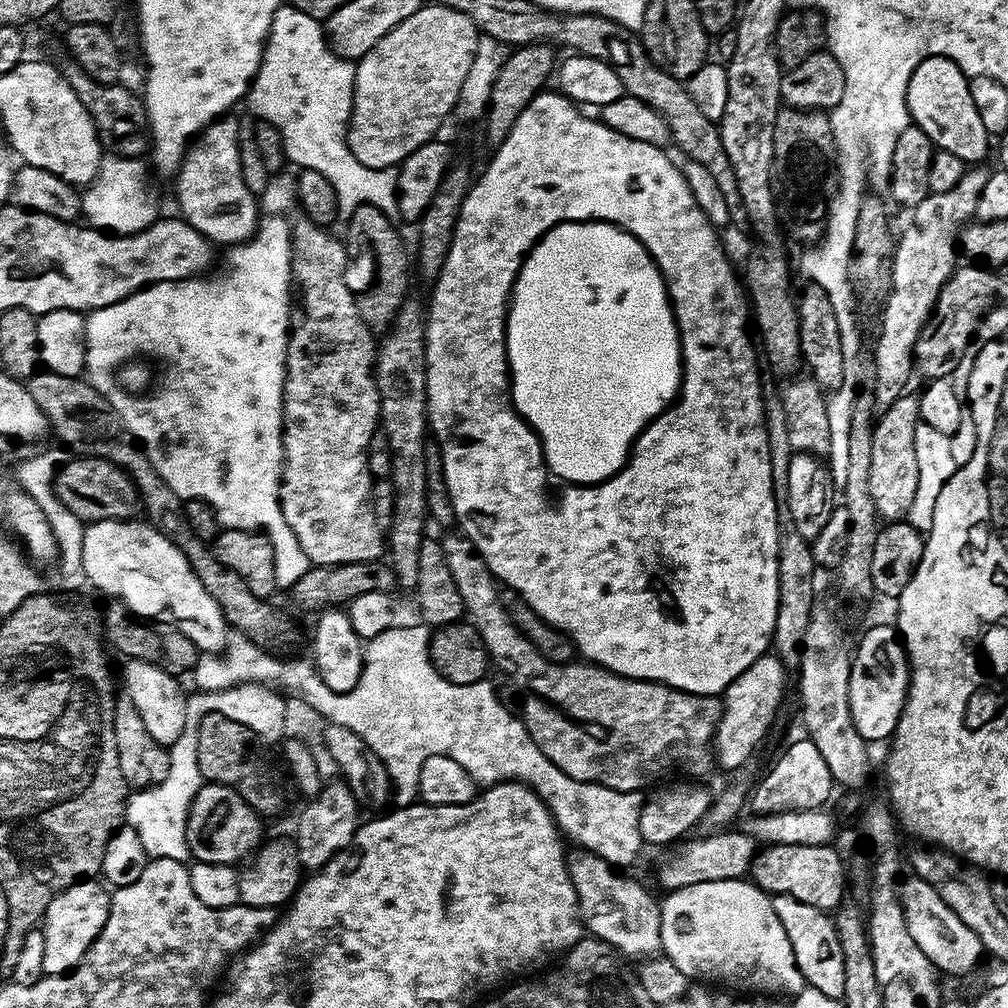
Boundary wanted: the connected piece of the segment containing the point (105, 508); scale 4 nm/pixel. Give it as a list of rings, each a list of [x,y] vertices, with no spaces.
[[[77,455],[76,460],[61,463],[54,477],[56,497],[65,508],[85,522],[93,520],[127,520],[138,512],[138,497],[132,479],[118,466],[102,458]]]

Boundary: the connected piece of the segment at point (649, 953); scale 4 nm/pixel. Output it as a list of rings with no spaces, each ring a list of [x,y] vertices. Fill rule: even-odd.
[[[572,850],[567,853],[566,859],[585,929],[625,957],[655,957],[661,951],[660,900],[652,897],[638,881],[623,876],[623,871],[612,867],[590,851]]]

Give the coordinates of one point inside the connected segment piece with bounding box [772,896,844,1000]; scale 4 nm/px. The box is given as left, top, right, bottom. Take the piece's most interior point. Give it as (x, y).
(812, 933)

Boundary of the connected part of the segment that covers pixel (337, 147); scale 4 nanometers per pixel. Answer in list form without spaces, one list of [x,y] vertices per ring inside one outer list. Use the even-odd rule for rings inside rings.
[[[281,3],[277,8],[272,25],[268,31],[268,39],[264,46],[264,53],[262,54],[262,62],[260,69],[249,87],[246,97],[246,105],[253,112],[253,117],[270,122],[282,134],[284,139],[284,154],[289,161],[300,160],[299,167],[301,169],[313,168],[322,174],[326,174],[326,178],[330,178],[330,182],[334,186],[334,194],[338,198],[338,206],[340,212],[344,214],[351,214],[359,204],[369,204],[370,206],[378,206],[378,210],[387,212],[389,214],[397,211],[396,206],[396,173],[395,167],[390,168],[371,168],[370,166],[362,166],[362,162],[358,162],[358,158],[354,158],[354,154],[348,145],[348,121],[352,119],[352,99],[354,98],[354,78],[356,77],[356,64],[351,60],[344,60],[337,56],[331,48],[328,47],[326,39],[326,28],[321,21],[310,18],[310,14],[302,14],[302,10],[292,7],[291,3]]]

